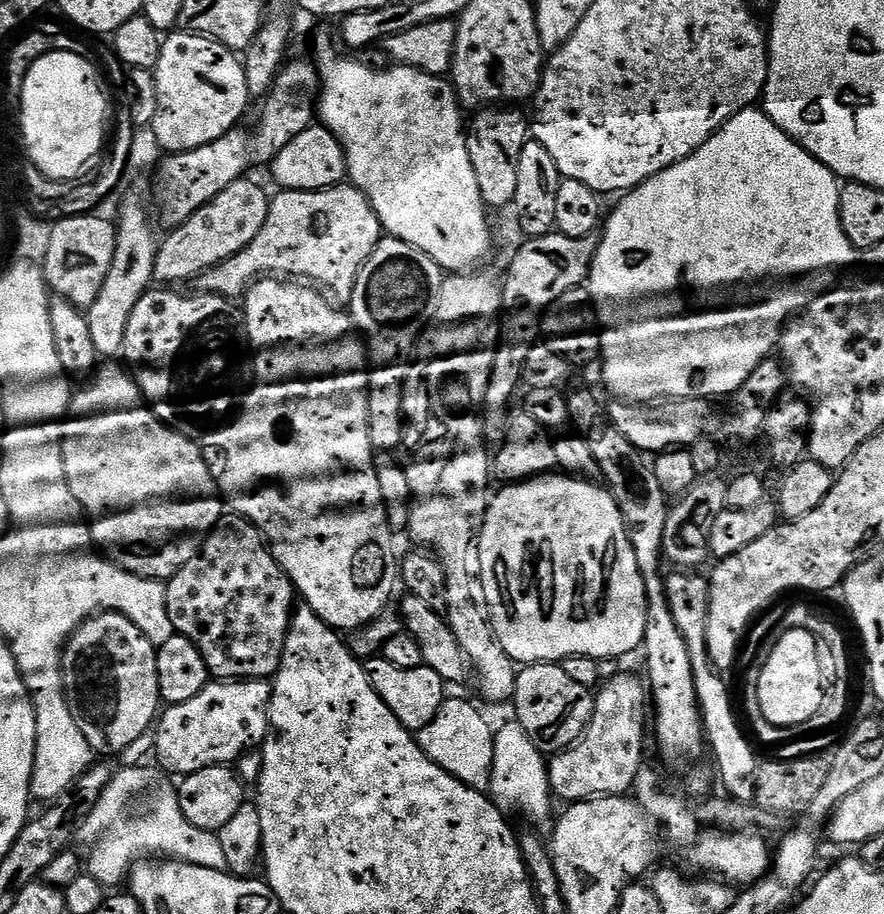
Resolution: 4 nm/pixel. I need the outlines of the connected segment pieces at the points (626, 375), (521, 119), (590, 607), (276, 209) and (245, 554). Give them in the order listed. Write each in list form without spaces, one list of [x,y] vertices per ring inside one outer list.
[[[759,107],[743,108],[738,114],[730,117],[723,126],[713,134],[702,146],[698,146],[698,150],[694,150],[684,160],[680,160],[676,164],[672,164],[666,170],[662,170],[658,174],[654,174],[645,182],[639,184],[637,188],[632,189],[623,197],[624,200],[612,213],[607,213],[606,219],[602,224],[602,235],[600,236],[600,245],[596,251],[596,257],[592,260],[592,270],[588,273],[586,287],[592,293],[592,298],[596,306],[596,314],[600,318],[603,331],[600,333],[600,350],[602,353],[602,365],[604,364],[604,384],[613,392],[613,397],[619,398],[624,402],[633,404],[654,404],[669,400],[687,400],[689,398],[713,398],[712,396],[728,396],[731,392],[740,392],[743,389],[746,378],[750,378],[750,374],[764,360],[769,359],[777,351],[780,343],[780,334],[784,331],[789,320],[793,319],[797,314],[803,312],[812,299],[822,293],[829,291],[837,283],[836,275],[843,268],[848,268],[855,262],[858,256],[858,250],[850,242],[850,238],[846,238],[846,230],[842,230],[842,222],[840,221],[840,189],[841,181],[835,172],[831,172],[822,162],[818,162],[810,155],[804,147],[798,142],[794,142],[794,138],[790,138],[779,128],[770,117],[767,116]]]
[[[485,106],[473,115],[476,117],[470,120],[466,128],[466,150],[470,154],[470,166],[474,166],[474,178],[478,178],[478,190],[482,190],[482,198],[489,209],[504,207],[507,209],[514,198],[514,190],[518,190],[518,158],[522,158],[522,146],[526,146],[526,142],[530,138],[529,117],[527,115],[524,117],[518,109],[519,107],[516,106]]]
[[[545,474],[523,482],[512,482],[501,488],[504,489],[497,496],[495,493],[491,497],[488,513],[484,519],[484,528],[480,531],[482,558],[480,581],[484,587],[483,603],[486,605],[492,629],[496,631],[502,650],[506,650],[508,657],[520,666],[563,662],[571,656],[593,656],[598,661],[612,657],[626,658],[635,648],[637,651],[643,645],[646,634],[648,599],[644,589],[644,579],[638,570],[638,558],[634,558],[634,546],[630,546],[624,519],[611,491],[599,483],[581,480],[567,474]]]
[[[348,182],[317,192],[280,190],[275,194],[277,196],[271,197],[262,233],[264,261],[253,266],[254,275],[240,265],[246,256],[239,252],[200,273],[195,277],[195,287],[201,292],[240,298],[247,293],[254,277],[279,274],[284,278],[303,278],[321,289],[329,288],[344,302],[351,301],[356,276],[382,238],[380,219],[370,202]]]
[[[239,514],[221,515],[220,521],[203,537],[200,551],[166,584],[166,610],[170,610],[170,622],[176,635],[190,638],[190,642],[198,646],[202,658],[206,658],[209,677],[220,682],[275,677],[284,657],[297,600],[296,588],[273,558],[268,541],[245,516]]]

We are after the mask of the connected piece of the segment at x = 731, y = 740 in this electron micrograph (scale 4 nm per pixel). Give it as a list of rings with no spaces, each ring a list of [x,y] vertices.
[[[672,570],[667,573],[664,585],[666,598],[670,602],[670,614],[674,614],[674,622],[678,622],[678,630],[686,642],[694,670],[696,697],[700,702],[700,712],[704,722],[706,744],[712,748],[712,756],[716,759],[716,768],[720,771],[720,780],[729,797],[745,802],[755,801],[756,770],[758,759],[752,749],[753,741],[744,737],[740,724],[736,721],[736,712],[732,709],[732,696],[724,685],[725,677],[712,667],[708,657],[706,644],[706,628],[708,626],[708,580],[688,570]]]

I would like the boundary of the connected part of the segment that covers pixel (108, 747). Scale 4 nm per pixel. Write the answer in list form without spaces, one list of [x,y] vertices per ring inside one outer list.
[[[101,612],[92,616],[89,620],[84,621],[80,625],[78,631],[68,637],[68,644],[64,647],[64,693],[66,694],[66,702],[70,706],[70,714],[74,714],[74,722],[78,722],[78,730],[82,730],[82,734],[86,737],[86,742],[90,742],[93,753],[102,755],[104,758],[112,758],[115,752],[124,752],[131,746],[135,740],[140,740],[144,736],[144,731],[151,729],[157,723],[158,713],[162,708],[160,691],[158,690],[158,666],[156,665],[156,647],[150,642],[150,638],[146,638],[146,634],[142,634],[142,630],[138,630],[138,626],[134,626],[134,622],[130,622],[130,618],[126,618],[117,612]]]

